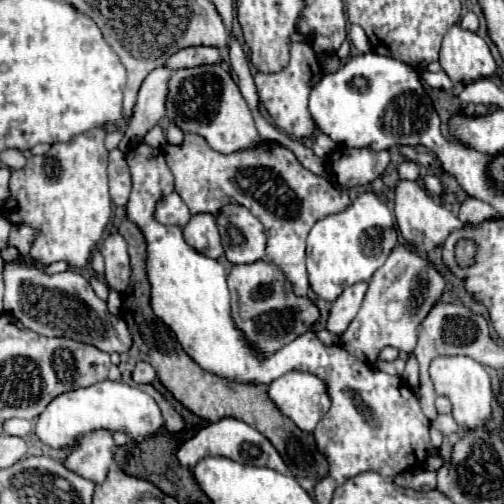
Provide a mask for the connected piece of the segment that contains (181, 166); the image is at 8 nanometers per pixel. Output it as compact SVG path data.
M185 132L185 138L183 138L181 144L177 144L177 146L165 144L165 160L167 160L169 170L175 176L175 192L189 206L191 214L199 214L199 212L217 214L223 206L227 206L227 202L247 206L251 210L251 214L255 214L267 230L267 238L269 238L267 256L293 282L295 292L299 296L307 296L307 292L309 292L309 280L307 280L307 270L305 270L305 238L307 238L307 232L311 230L315 220L325 218L327 214L333 214L335 210L343 210L343 206L347 206L347 202L351 202L347 194L341 194L335 186L331 186L331 182L327 182L325 178L319 178L319 176L311 174L309 170L305 170L301 166L301 162L295 158L295 154L291 150L287 150L285 146L275 144L275 142L265 142L265 140L259 142L257 146L253 146L253 148L247 148L247 150L221 154L221 152L211 150L203 136Z

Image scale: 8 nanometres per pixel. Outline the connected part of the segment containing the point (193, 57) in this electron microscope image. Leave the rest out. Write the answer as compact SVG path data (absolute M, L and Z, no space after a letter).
M189 46L179 50L167 60L167 66L171 70L179 68L191 68L191 66L201 66L201 64L215 64L219 60L219 50L213 46Z

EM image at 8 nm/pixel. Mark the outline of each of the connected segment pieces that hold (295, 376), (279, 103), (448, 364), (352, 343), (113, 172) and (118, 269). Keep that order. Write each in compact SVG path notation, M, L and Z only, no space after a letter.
M287 372L273 380L267 388L269 398L287 414L301 430L313 432L321 416L331 406L327 380L311 372Z
M293 44L291 46L291 60L289 66L277 74L255 74L255 84L259 90L259 104L261 108L271 116L275 126L279 130L285 130L289 136L303 138L303 136L313 136L315 132L315 122L307 110L307 98L313 88L313 84L321 78L321 66L315 58L315 52L311 50L309 44Z
M443 356L443 358L437 358L435 362L431 362L429 374L435 384L437 394L451 400L451 404L453 404L451 414L453 414L455 422L459 424L459 428L477 430L479 426L483 428L491 422L491 412L493 412L491 378L479 362L475 362L471 358L463 358L463 356Z
M409 244L395 246L387 262L373 274L359 314L341 336L341 346L351 356L369 364L377 360L385 346L393 346L411 358L419 338L419 324L441 302L443 292L445 276L427 258L419 256Z
M119 148L109 152L109 192L111 192L111 200L117 206L127 204L131 192L131 176L125 156Z
M109 234L101 244L101 254L105 258L105 280L111 290L123 292L129 286L129 256L127 256L127 244L121 234Z

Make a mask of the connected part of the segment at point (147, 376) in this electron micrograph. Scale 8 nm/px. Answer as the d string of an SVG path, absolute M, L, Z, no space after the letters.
M139 362L139 364L135 366L133 380L135 380L137 384L151 384L151 382L155 380L155 370L153 370L153 366L147 364L147 362Z

